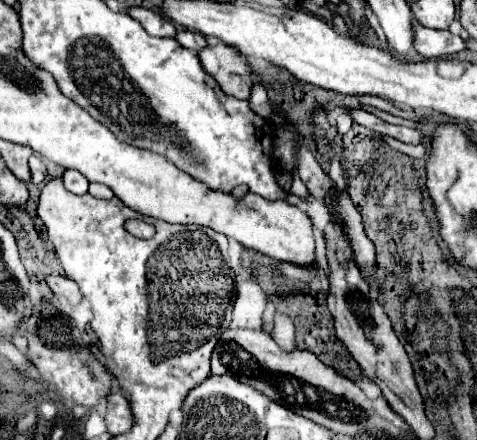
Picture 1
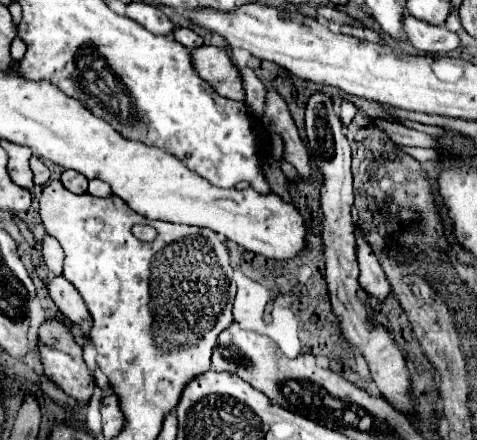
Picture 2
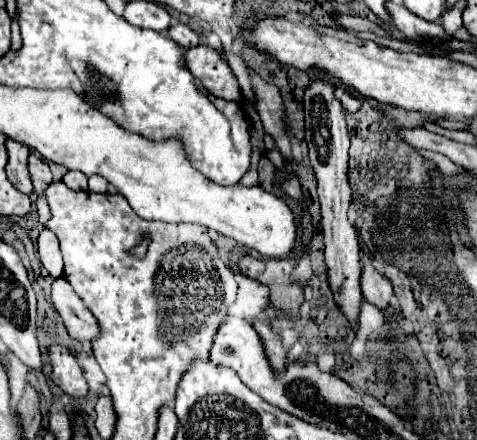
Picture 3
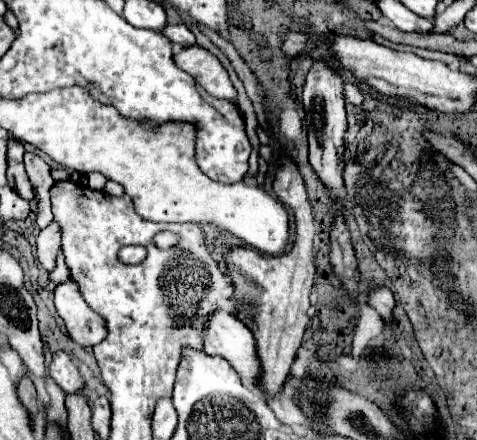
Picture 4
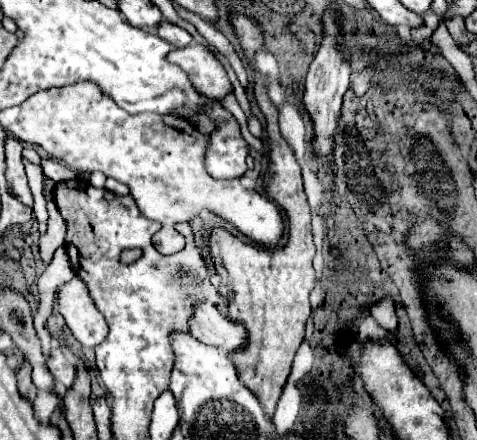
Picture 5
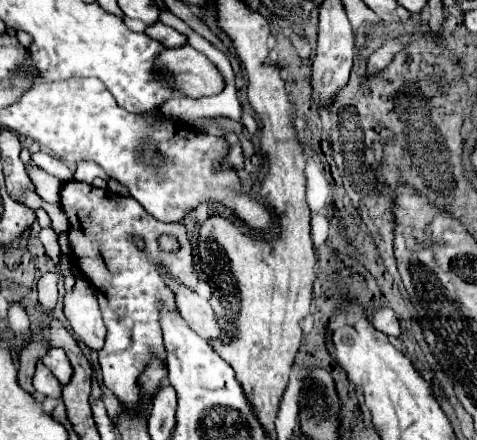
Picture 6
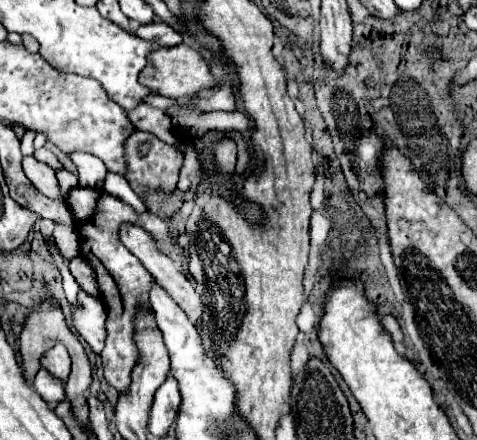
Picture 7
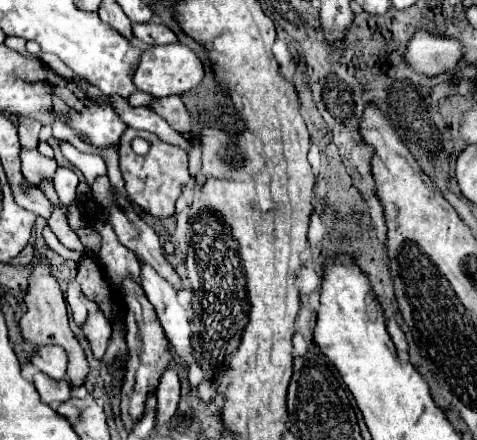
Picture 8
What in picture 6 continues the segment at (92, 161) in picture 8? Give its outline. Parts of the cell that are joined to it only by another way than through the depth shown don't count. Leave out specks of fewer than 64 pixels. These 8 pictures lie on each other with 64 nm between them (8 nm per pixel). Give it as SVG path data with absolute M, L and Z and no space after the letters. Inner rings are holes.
M78 162L78 168L76 168L76 174L74 174L74 180L84 182L84 184L92 184L94 178L106 178L104 170L100 170L100 166L94 164L94 162Z

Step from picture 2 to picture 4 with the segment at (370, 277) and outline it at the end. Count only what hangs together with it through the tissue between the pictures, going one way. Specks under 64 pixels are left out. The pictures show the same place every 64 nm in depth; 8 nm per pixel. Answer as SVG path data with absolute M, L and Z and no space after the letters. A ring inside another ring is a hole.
M376 288L376 290L370 290L368 292L368 304L382 316L382 320L386 324L390 324L394 320L392 316L392 310L396 306L396 300L392 296L392 292L388 288Z

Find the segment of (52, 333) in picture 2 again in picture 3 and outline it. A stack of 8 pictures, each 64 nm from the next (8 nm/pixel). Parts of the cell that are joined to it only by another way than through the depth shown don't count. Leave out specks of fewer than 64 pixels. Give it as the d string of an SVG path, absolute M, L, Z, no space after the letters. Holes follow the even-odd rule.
M64 346L50 348L50 362L52 362L52 380L56 386L62 388L72 398L82 398L88 392L88 384L82 376L82 368L76 362L76 356Z

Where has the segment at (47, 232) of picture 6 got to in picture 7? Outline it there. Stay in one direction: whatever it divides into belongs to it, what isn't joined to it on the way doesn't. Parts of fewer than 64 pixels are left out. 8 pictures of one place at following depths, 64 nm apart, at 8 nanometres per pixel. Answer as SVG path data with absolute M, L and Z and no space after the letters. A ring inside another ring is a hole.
M48 244L48 248L50 248L50 252L54 254L54 258L56 258L56 262L58 262L58 269L62 275L63 289L68 302L74 307L80 307L80 303L77 300L80 287L70 273L67 262L64 262L64 258L58 254L58 250L56 250L54 246Z

